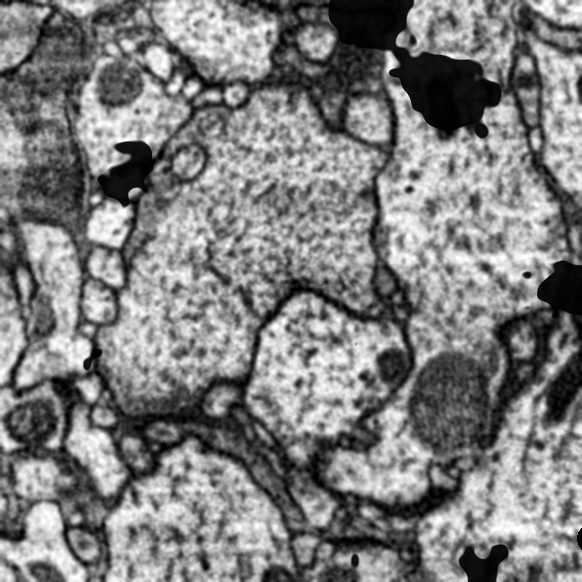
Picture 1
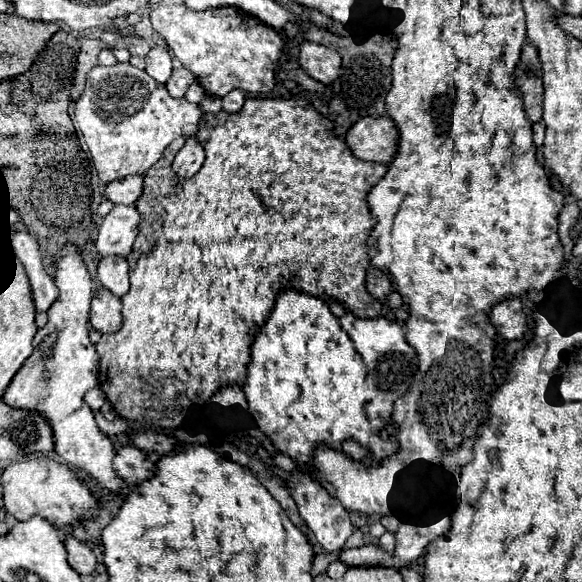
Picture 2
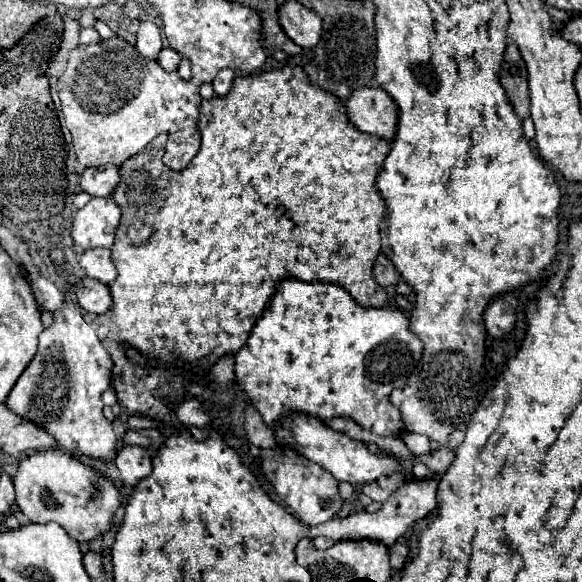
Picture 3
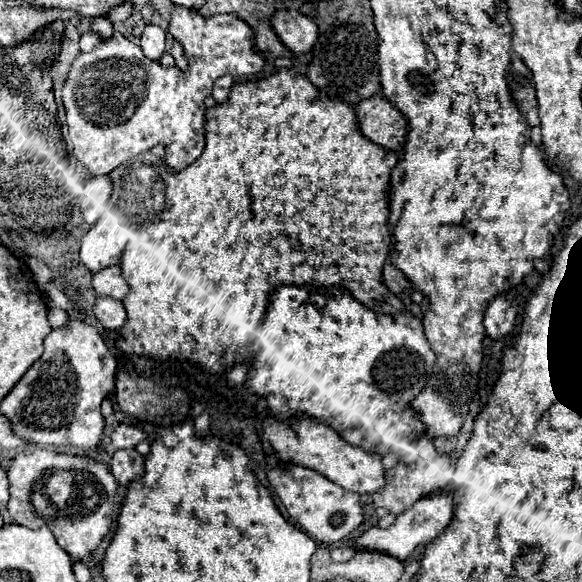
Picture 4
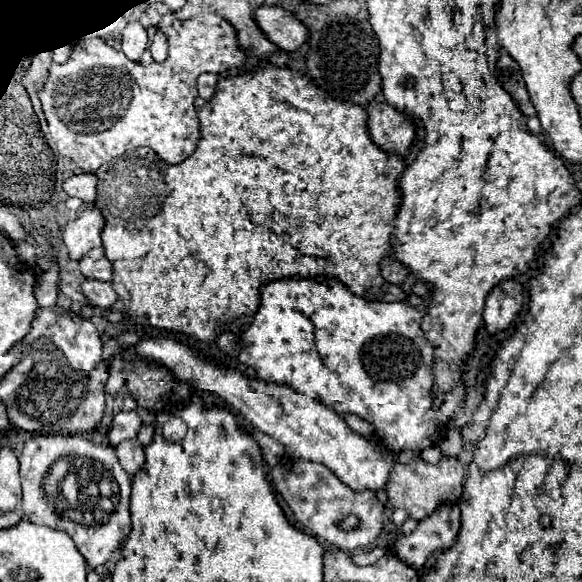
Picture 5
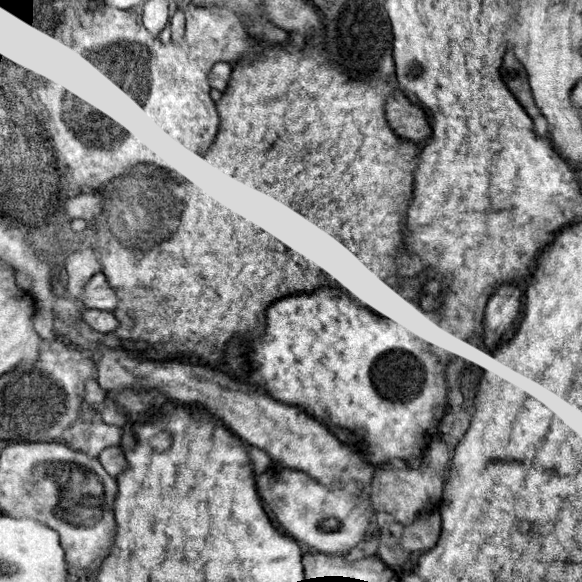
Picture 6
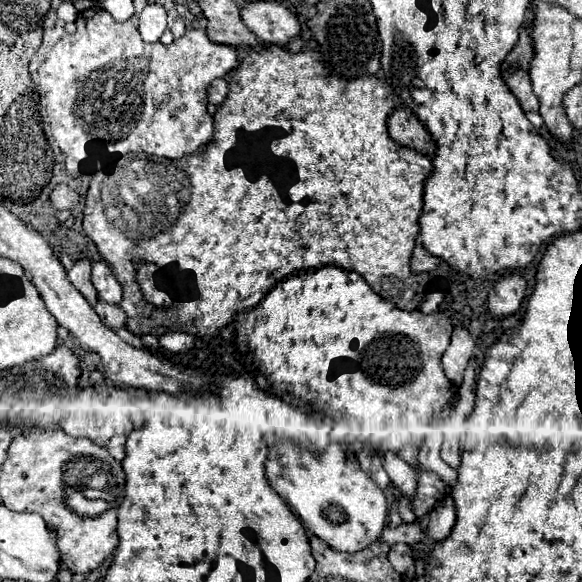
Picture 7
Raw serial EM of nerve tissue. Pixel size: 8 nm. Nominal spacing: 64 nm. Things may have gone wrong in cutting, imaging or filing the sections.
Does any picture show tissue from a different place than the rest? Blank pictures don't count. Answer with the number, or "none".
none

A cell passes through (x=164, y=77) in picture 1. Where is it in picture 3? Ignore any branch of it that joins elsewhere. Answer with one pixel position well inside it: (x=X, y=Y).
(x=149, y=41)

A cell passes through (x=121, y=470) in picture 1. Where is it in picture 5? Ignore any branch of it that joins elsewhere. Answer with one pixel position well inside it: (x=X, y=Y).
(x=62, y=384)

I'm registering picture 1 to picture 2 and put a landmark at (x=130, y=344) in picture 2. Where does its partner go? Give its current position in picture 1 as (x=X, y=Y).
(x=130, y=334)

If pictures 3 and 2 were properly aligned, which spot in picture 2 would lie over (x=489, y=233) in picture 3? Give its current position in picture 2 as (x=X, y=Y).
(x=490, y=237)

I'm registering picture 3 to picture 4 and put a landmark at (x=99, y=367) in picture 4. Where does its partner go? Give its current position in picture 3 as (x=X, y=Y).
(x=98, y=367)

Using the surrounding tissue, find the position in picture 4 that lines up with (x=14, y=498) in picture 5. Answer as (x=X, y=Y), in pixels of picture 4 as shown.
(x=0, y=500)

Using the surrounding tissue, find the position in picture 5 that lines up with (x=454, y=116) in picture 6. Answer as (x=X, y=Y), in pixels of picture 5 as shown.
(x=447, y=121)

